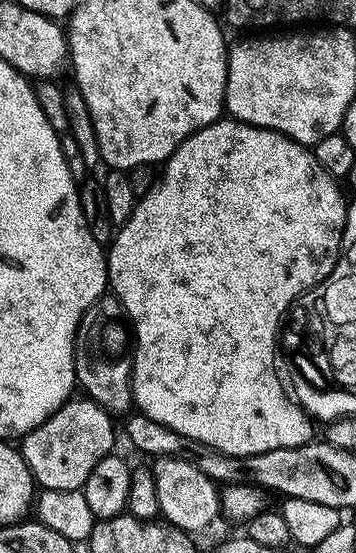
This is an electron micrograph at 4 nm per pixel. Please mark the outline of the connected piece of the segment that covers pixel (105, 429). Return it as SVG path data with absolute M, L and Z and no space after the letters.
M70 399L39 427L26 433L20 442L21 455L29 464L36 484L42 490L84 490L87 475L95 471L95 463L110 456L113 449L114 418L88 399Z

